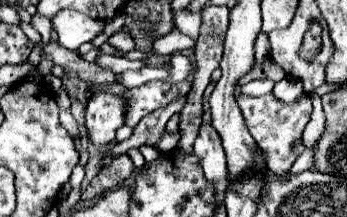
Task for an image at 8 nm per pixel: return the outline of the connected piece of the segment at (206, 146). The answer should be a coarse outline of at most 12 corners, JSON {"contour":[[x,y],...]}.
{"contour":[[201,124],[193,152],[219,200],[227,192],[227,164],[213,124]]}

